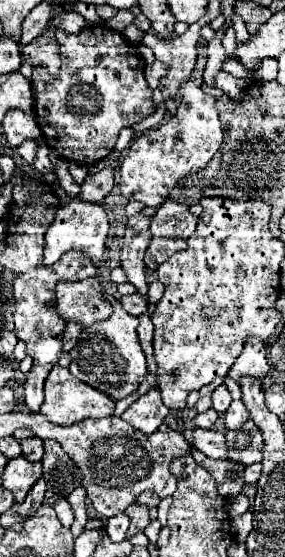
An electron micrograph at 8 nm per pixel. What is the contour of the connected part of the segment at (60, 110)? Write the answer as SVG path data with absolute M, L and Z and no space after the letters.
M104 24L86 26L78 34L58 32L56 38L60 42L60 56L62 56L62 68L60 68L58 80L54 80L52 76L46 76L42 70L38 70L38 66L34 68L34 74L32 74L36 120L46 138L46 144L54 148L60 158L82 164L82 166L92 166L112 152L118 140L118 132L122 128L132 126L140 118L154 112L152 88L148 86L144 78L146 64L136 52L136 48L122 34L118 34L116 30L110 30Z

